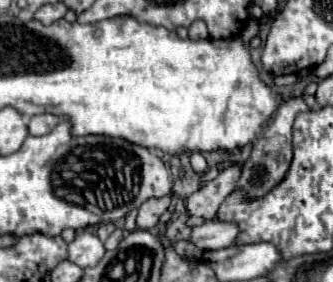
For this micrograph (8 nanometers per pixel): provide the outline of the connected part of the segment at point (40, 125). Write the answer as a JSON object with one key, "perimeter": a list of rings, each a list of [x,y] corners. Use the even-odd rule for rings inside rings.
{"perimeter":[[[35,115],[27,121],[27,129],[29,129],[29,135],[47,135],[49,131],[53,131],[53,127],[59,123],[59,117],[55,115]]]}

